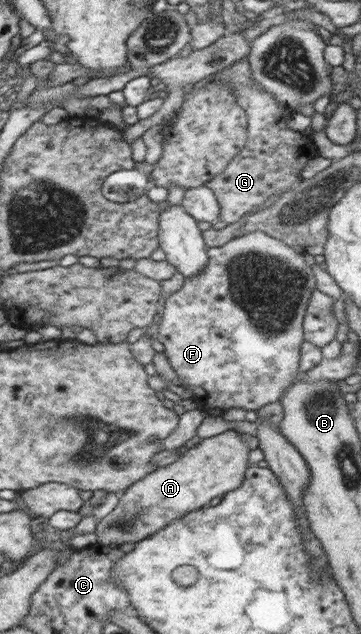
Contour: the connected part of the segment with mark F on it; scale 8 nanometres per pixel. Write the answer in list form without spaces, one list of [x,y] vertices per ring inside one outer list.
[[[256,231],[235,237],[219,248],[209,249],[210,262],[206,270],[201,272],[199,276],[186,279],[184,285],[166,297],[163,315],[161,316],[161,325],[159,326],[158,340],[164,346],[170,365],[175,370],[179,379],[182,379],[182,386],[191,389],[193,392],[201,392],[209,398],[213,398],[213,406],[221,406],[221,408],[243,408],[245,410],[259,410],[265,404],[276,402],[279,397],[285,393],[285,389],[293,383],[300,380],[302,375],[299,373],[299,359],[301,358],[301,345],[303,344],[304,331],[303,320],[305,311],[311,298],[311,293],[315,286],[315,275],[311,271],[312,268],[307,266],[304,251],[293,250],[290,248],[290,240],[275,239],[267,234]]]

